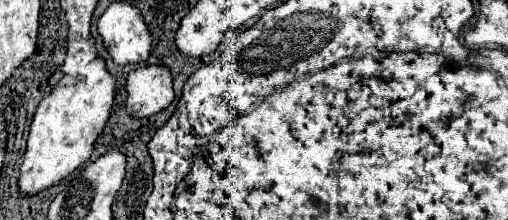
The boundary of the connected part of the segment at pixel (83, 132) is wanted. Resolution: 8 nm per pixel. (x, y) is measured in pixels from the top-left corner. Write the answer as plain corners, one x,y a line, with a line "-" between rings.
93,59
79,71
65,75
55,89
39,103
27,139
27,149
21,163
19,193
21,197
39,195
65,177
69,177
79,165
89,161
93,153
93,143
101,135
115,99
115,79
105,69
103,59

